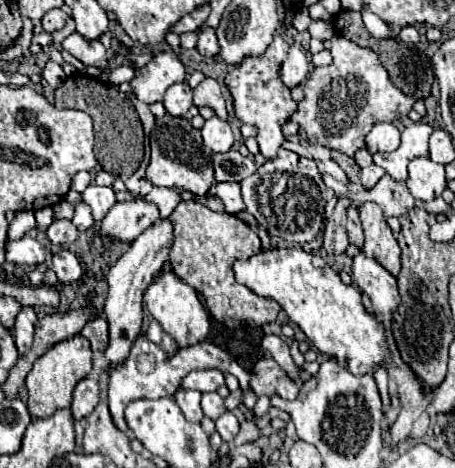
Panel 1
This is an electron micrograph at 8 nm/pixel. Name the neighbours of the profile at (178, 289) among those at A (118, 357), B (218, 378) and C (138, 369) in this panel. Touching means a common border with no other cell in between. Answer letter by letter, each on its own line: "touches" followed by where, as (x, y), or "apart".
A: touches (145, 290)
B: apart
C: touches (191, 344)

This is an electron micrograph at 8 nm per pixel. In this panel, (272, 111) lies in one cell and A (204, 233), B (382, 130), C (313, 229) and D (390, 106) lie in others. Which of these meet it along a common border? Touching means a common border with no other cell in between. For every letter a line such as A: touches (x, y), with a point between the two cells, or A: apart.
A: apart
B: apart
C: touches (276, 155)
D: touches (296, 110)

